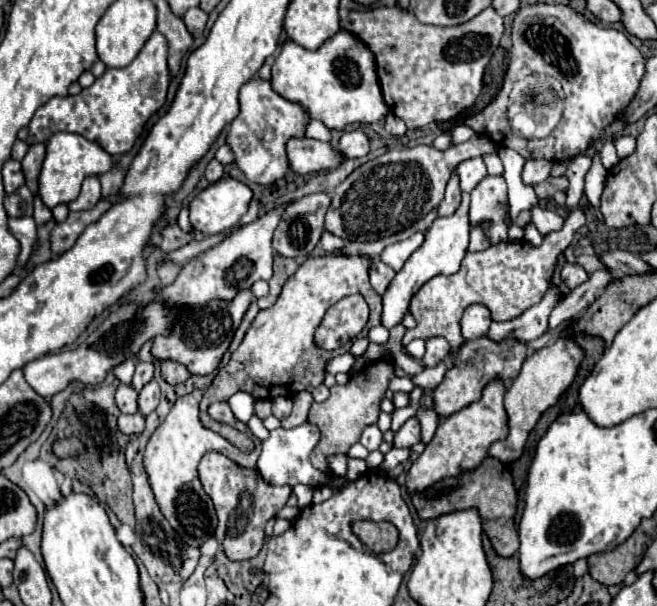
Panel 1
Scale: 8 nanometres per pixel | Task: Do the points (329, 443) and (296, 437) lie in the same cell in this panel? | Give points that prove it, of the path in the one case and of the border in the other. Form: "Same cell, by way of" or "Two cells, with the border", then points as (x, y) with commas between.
Two cells, with the border (308, 420), (314, 423), (320, 431), (319, 442), (310, 454), (311, 463), (321, 471), (329, 471)

